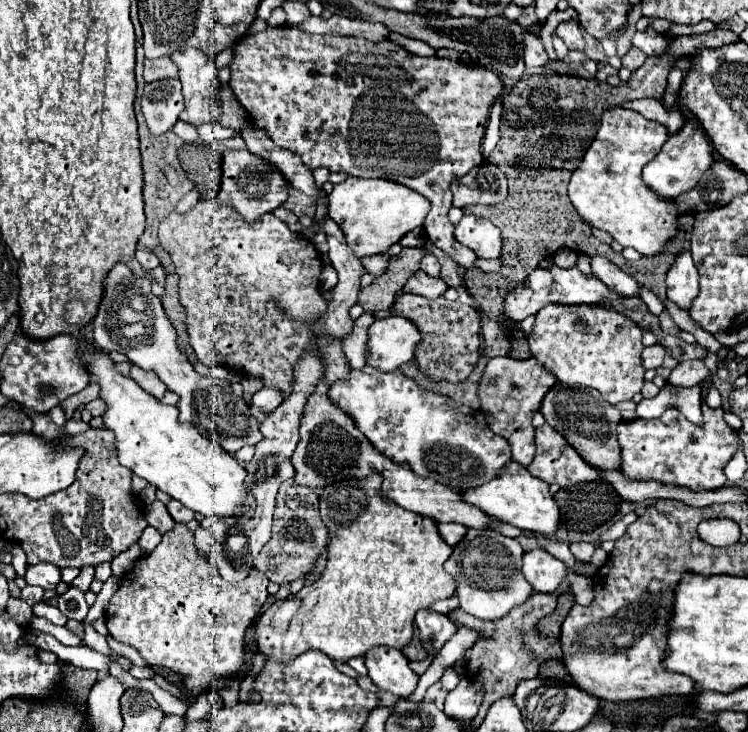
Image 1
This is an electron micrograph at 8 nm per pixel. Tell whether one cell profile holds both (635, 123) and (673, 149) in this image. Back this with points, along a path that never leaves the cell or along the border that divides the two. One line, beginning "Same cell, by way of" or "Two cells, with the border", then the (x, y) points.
Two cells, with the border (669, 135), (660, 153), (644, 166), (643, 181), (646, 183), (646, 186), (649, 186), (661, 197), (675, 199)

